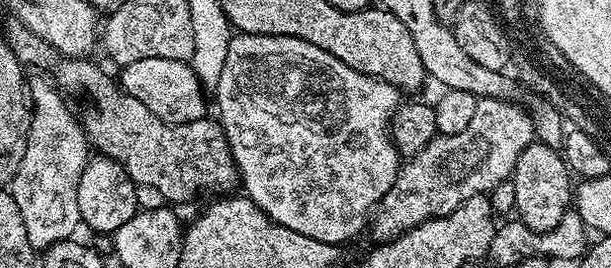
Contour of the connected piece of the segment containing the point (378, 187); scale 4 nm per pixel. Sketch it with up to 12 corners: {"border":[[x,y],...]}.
{"border":[[238,33],[216,119],[269,219],[343,245],[392,189],[400,92]]}

